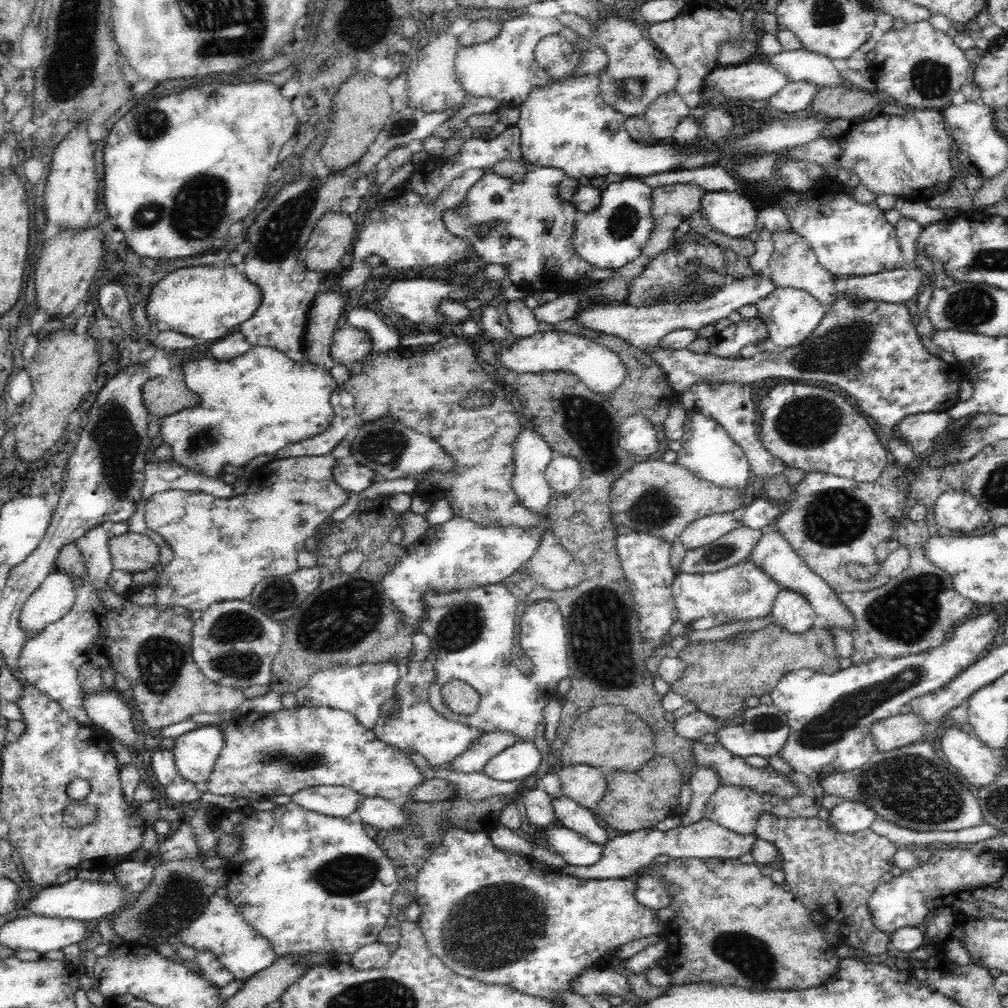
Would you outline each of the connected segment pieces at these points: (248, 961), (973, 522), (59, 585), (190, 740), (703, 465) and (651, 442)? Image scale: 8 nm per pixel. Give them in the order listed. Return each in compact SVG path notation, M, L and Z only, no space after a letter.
M216 894L210 896L202 914L188 925L188 928L176 935L170 935L166 940L172 947L176 942L184 942L195 950L200 950L200 948L212 950L219 957L220 962L224 963L226 968L234 973L234 978L240 981L254 976L260 970L266 970L277 959L270 943L260 937L260 934L253 932L253 929L244 923L242 915L229 902L229 898Z
M948 490L939 496L933 510L934 517L944 530L954 530L954 534L973 534L982 531L989 514L984 507L963 490Z
M52 570L24 602L19 625L40 632L51 622L62 618L72 608L76 583L70 574Z
M221 724L199 725L197 729L180 735L175 739L172 748L179 774L195 784L208 782L222 748L224 748L224 731Z
M688 411L684 422L684 437L682 441L682 448L676 452L676 464L686 466L692 470L697 476L703 480L708 480L713 484L723 487L740 487L740 491L744 491L748 487L747 481L752 479L749 461L746 459L746 453L734 440L730 434L718 422L712 418L701 414L700 412Z
M642 414L624 417L619 428L619 446L643 459L655 455L661 446L655 423Z

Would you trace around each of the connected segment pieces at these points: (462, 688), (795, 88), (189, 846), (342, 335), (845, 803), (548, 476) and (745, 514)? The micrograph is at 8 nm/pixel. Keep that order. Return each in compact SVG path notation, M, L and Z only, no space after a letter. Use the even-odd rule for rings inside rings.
M452 680L441 688L441 695L444 703L456 711L471 715L479 705L480 695L479 692L468 682L460 680Z
M808 79L790 81L778 94L768 98L770 108L773 112L776 110L776 114L778 112L788 112L788 114L800 112L812 104L819 89L818 83L808 81Z
M182 819L175 824L176 829L172 832L172 838L160 841L160 856L163 861L177 861L186 857L197 855L199 850L194 837L194 828L187 819Z
M347 325L334 331L330 353L336 364L349 367L366 357L372 349L372 335L368 329Z
M844 799L832 808L827 820L830 824L834 823L834 827L840 831L855 833L870 829L876 819L876 811L868 803L858 799Z
M557 453L545 470L545 479L555 492L568 494L582 481L582 472L578 458L569 454Z
M764 495L756 496L737 515L739 526L745 526L752 530L761 530L770 521L776 521L776 518L782 514L784 508L780 504L771 502Z

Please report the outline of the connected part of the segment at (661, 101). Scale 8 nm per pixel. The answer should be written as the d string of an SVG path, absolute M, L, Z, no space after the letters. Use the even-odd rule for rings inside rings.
M675 91L661 95L646 109L644 118L651 127L654 141L668 141L674 134L677 124L690 114L690 108Z

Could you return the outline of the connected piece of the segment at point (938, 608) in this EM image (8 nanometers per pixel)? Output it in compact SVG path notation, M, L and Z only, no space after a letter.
M906 513L895 526L892 546L906 546L910 550L908 568L882 586L867 591L848 591L838 594L844 605L856 615L858 632L852 634L854 665L874 658L900 658L918 654L944 642L959 620L972 614L976 602L960 594L952 575L926 555L927 544L933 538L925 519L914 521Z

